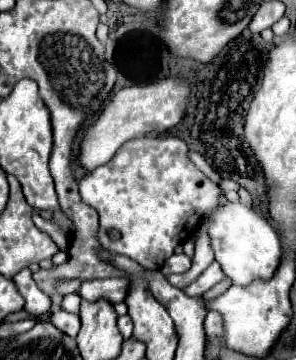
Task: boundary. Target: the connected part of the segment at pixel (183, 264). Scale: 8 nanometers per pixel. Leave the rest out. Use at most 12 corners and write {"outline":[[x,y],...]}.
{"outline":[[186,254],[170,256],[162,272],[182,274],[190,268],[192,260]]}

